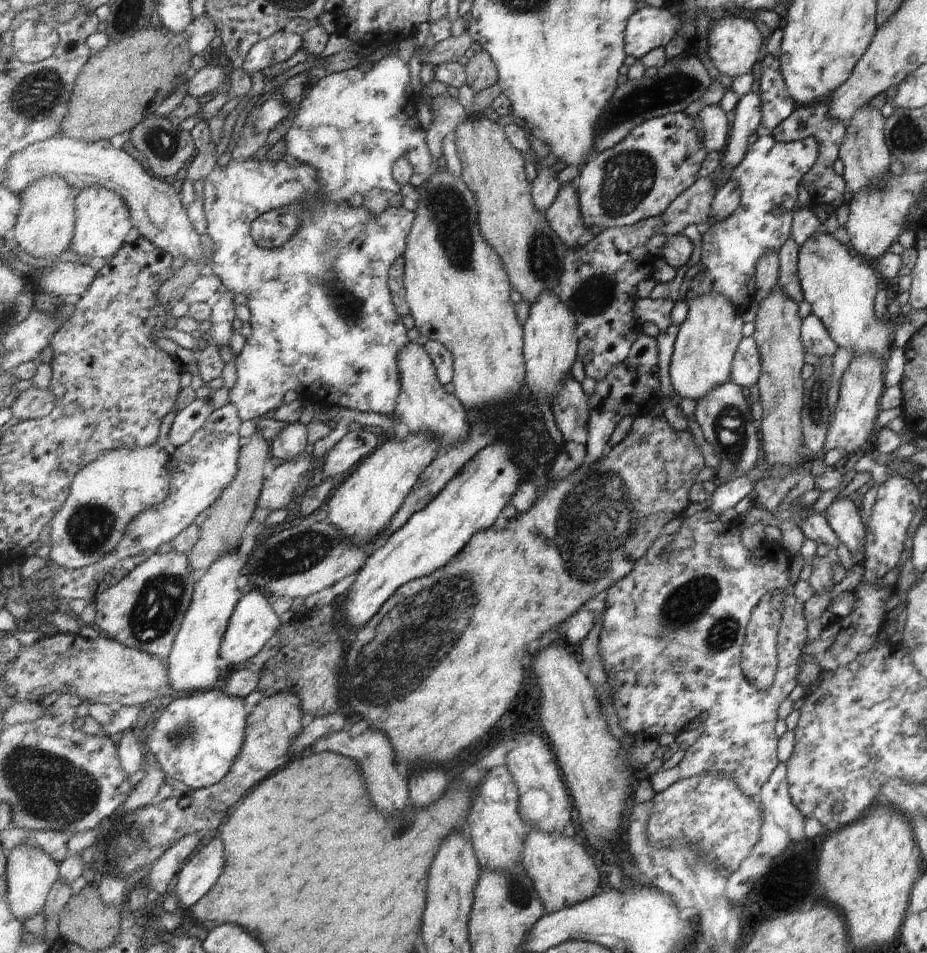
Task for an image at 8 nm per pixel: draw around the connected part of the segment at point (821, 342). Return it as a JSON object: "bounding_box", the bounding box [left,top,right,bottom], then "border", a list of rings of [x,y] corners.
{"bounding_box":[800,313,837,355],"border":[[[809,313],[802,318],[800,324],[800,341],[804,352],[817,355],[831,355],[837,350],[834,342],[831,340],[829,333],[825,330],[823,323]]]}

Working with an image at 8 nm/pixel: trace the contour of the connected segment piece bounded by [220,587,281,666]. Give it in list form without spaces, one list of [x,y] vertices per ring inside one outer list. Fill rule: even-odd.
[[[249,587],[244,591],[240,602],[235,607],[235,612],[220,648],[220,656],[232,666],[247,662],[249,658],[257,656],[265,648],[265,644],[277,634],[280,626],[281,620],[278,620],[278,616],[275,614],[275,610],[271,608],[269,600],[259,590],[253,590]]]

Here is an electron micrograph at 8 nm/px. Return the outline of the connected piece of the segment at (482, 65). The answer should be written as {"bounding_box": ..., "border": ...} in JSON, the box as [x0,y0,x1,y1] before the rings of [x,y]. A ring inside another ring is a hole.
{"bounding_box":[466,50,500,93],"border":[[[480,50],[476,52],[466,65],[466,84],[476,93],[484,91],[497,84],[500,73],[496,62],[489,52]]]}

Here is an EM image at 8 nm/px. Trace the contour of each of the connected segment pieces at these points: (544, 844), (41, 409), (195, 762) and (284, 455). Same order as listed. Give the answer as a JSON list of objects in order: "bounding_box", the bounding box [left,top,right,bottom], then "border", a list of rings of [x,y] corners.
[{"bounding_box":[522,829,601,915],"border":[[[531,829],[522,864],[536,884],[547,915],[583,903],[601,892],[601,874],[593,858],[575,836]]]},{"bounding_box":[11,386,56,421],"border":[[[32,386],[16,398],[11,406],[13,414],[21,421],[43,418],[55,408],[56,396],[51,389]]]},{"bounding_box":[147,685,249,789],"border":[[[220,685],[209,690],[177,695],[158,718],[147,746],[156,754],[168,777],[171,776],[192,789],[209,788],[220,783],[232,771],[237,757],[244,748],[249,715],[243,697],[231,696],[222,691]]]},{"bounding_box":[273,421,308,462],"border":[[[297,421],[289,423],[273,440],[273,455],[283,462],[297,458],[307,450],[308,428]]]}]

